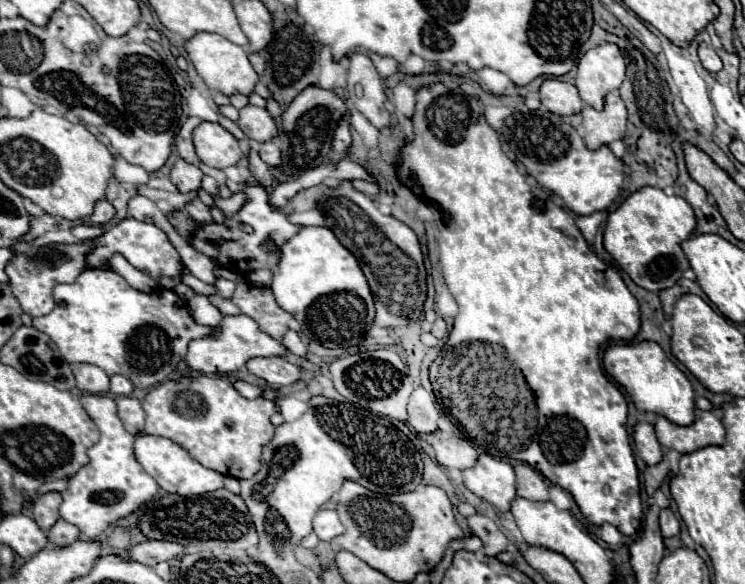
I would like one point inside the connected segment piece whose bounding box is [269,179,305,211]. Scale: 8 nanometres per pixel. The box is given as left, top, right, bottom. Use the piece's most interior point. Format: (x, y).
(282, 193)

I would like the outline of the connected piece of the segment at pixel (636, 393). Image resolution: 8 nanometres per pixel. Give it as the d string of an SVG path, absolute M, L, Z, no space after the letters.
M643 341L637 345L611 345L605 351L603 368L612 380L625 389L625 393L635 403L641 413L663 415L675 425L691 425L695 419L695 393L691 381L679 371L663 353L663 349L653 341Z

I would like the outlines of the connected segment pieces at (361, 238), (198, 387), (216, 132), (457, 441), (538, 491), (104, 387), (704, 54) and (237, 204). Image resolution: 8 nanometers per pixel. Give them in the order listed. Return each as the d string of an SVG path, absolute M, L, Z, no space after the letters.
M341 181L337 187L331 189L331 195L327 203L323 205L325 215L325 227L329 227L339 243L349 249L355 259L359 261L359 267L363 269L363 275L367 277L367 283L371 287L373 299L375 299L375 323L381 327L397 327L413 321L417 313L423 313L423 301L427 297L427 285L425 285L425 265L423 265L423 253L421 245L417 241L417 235L399 219L391 215L383 215L375 201L367 197L365 193L357 191L351 181Z
M197 375L197 377L185 377L179 381L165 381L157 387L153 387L145 399L141 401L145 409L145 431L147 435L159 435L165 439L175 441L177 445L185 447L187 453L199 461L203 467L213 469L223 475L231 475L235 479L249 479L261 469L261 449L273 439L275 427L271 425L269 417L277 411L275 401L271 399L245 399L229 379L221 377L209 377L209 375Z
M201 123L193 131L193 145L197 157L215 169L235 165L241 157L237 139L219 123Z
M437 429L435 433L429 435L429 443L435 451L435 459L445 465L445 467L455 467L455 469L467 469L477 463L477 449L471 441L459 435L451 435L447 431Z
M517 463L515 475L517 475L515 489L517 489L519 497L531 499L531 501L547 501L549 499L547 485L545 485L543 477L533 467L529 467L527 463Z
M73 363L71 369L73 369L79 391L91 393L91 395L101 395L101 393L109 391L109 375L103 369L99 369L97 365Z
M701 43L699 45L699 59L701 59L701 63L703 63L703 67L709 71L709 73L717 73L717 71L721 71L721 59L717 57L717 53L715 53L715 49L711 47L711 45L707 45L707 43Z
M243 191L231 195L229 199L215 199L215 207L226 217L231 217L247 203L247 195Z

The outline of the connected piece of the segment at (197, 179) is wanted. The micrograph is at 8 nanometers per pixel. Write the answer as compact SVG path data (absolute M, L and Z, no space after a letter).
M179 159L175 163L175 167L171 169L171 183L181 191L181 193L189 193L189 191L197 191L201 187L201 179L203 173L199 167L185 163L183 159Z

